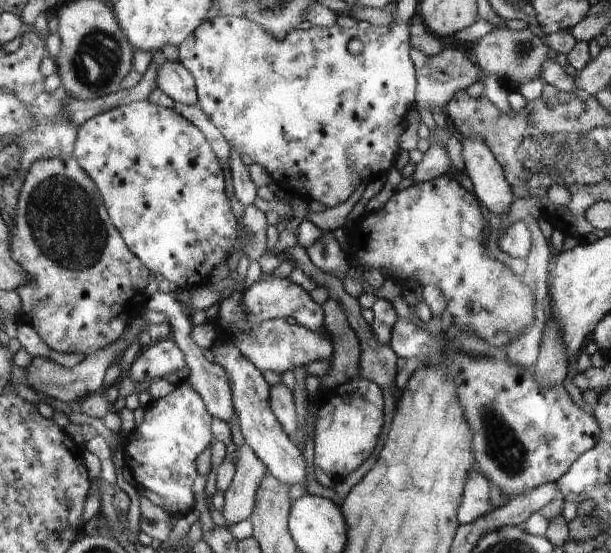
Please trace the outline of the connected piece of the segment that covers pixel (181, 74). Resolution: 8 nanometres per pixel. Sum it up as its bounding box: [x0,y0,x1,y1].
[156,55,199,106]

